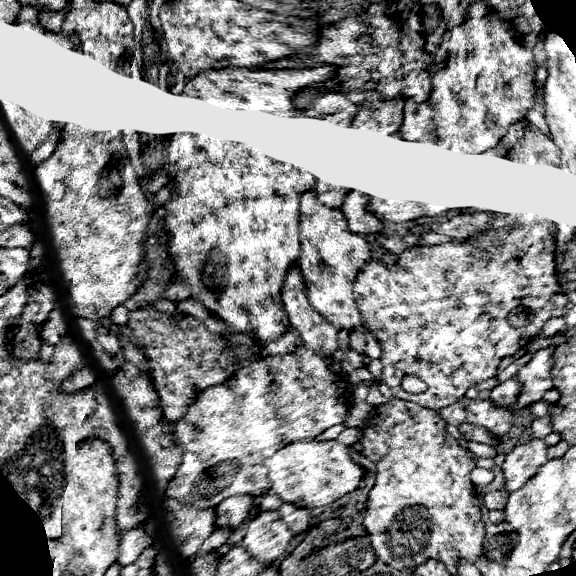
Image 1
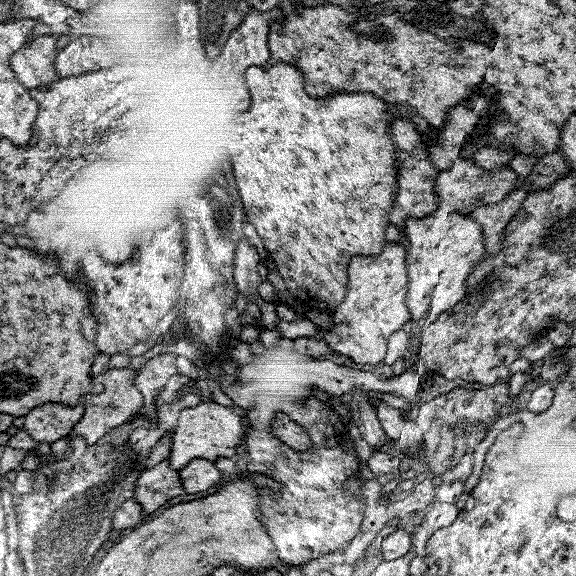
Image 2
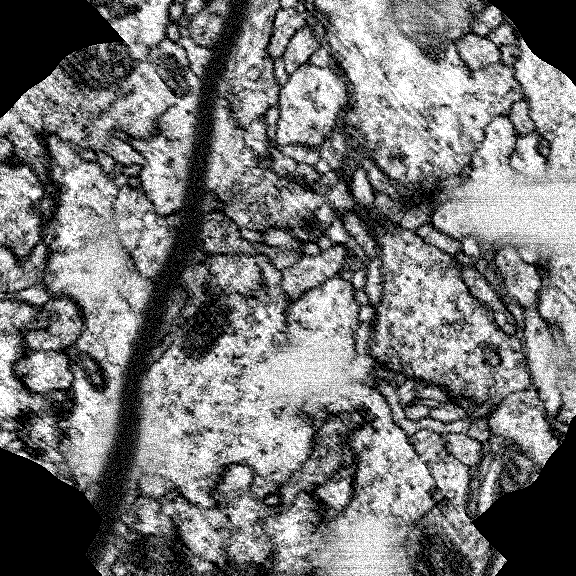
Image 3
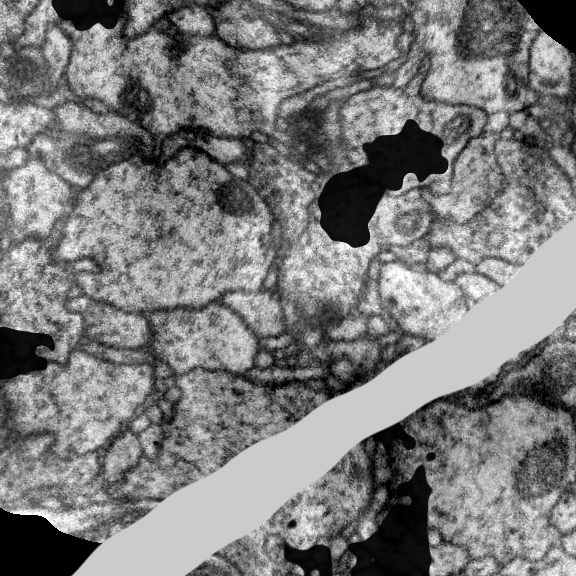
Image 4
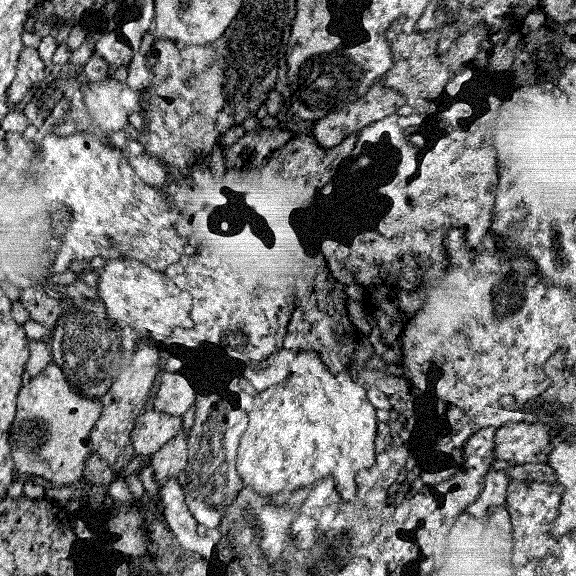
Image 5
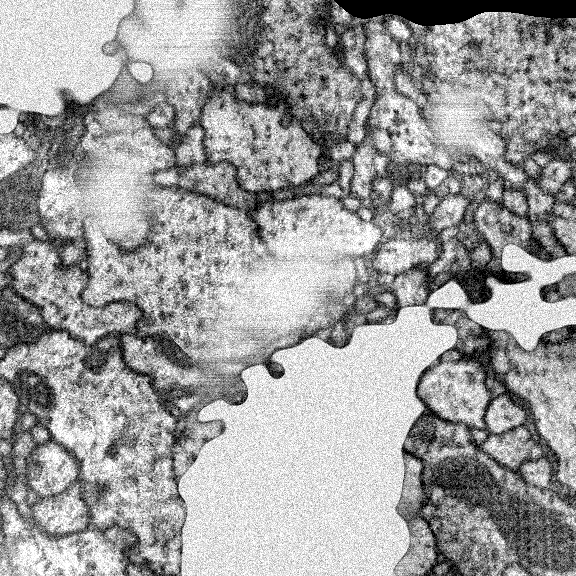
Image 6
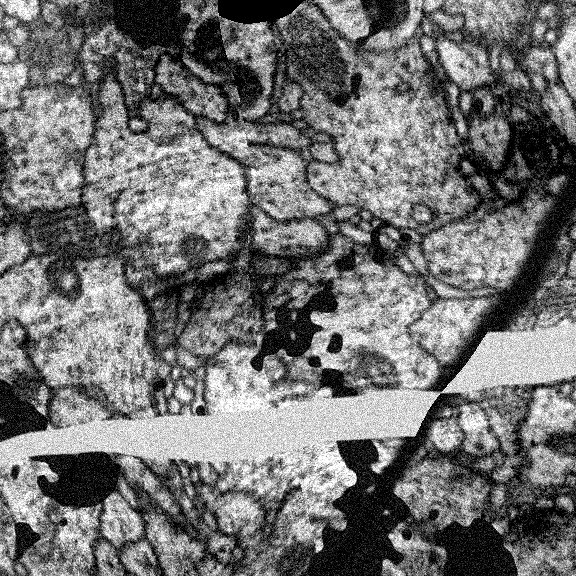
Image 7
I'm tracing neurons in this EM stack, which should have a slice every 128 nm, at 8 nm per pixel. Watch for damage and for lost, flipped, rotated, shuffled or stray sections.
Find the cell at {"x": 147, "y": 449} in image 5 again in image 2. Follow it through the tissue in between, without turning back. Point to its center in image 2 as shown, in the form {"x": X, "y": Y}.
{"x": 157, "y": 484}

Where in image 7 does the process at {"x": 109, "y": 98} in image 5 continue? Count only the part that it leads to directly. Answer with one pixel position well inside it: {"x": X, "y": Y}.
{"x": 487, "y": 143}

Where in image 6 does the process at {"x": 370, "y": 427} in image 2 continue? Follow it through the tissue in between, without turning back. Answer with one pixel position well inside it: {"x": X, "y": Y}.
{"x": 397, "y": 256}

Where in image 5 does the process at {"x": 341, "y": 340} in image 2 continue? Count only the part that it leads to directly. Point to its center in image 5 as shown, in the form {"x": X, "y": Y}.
{"x": 295, "y": 175}

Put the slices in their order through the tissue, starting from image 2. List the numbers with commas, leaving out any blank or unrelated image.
2, 6, 3, 4, 1, 7, 5

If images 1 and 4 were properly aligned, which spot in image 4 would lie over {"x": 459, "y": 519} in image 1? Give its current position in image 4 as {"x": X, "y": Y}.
{"x": 494, "y": 542}

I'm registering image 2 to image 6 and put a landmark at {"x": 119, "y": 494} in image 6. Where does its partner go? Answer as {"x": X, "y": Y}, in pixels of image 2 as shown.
{"x": 73, "y": 118}

